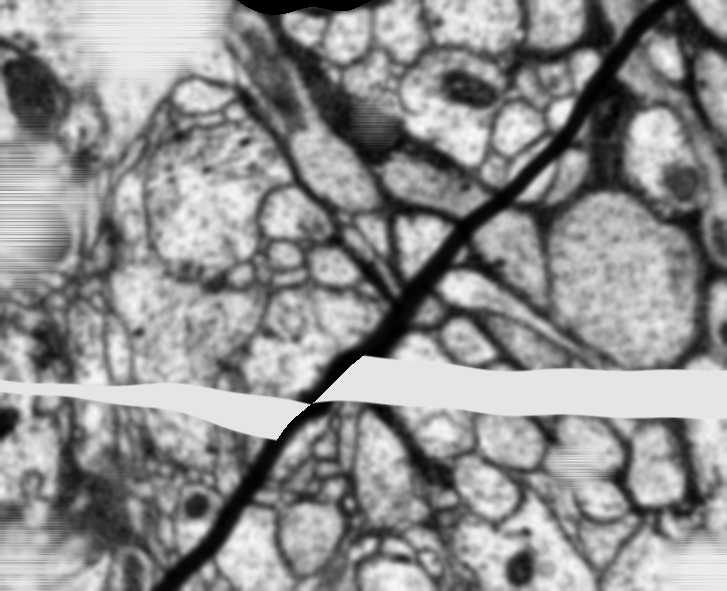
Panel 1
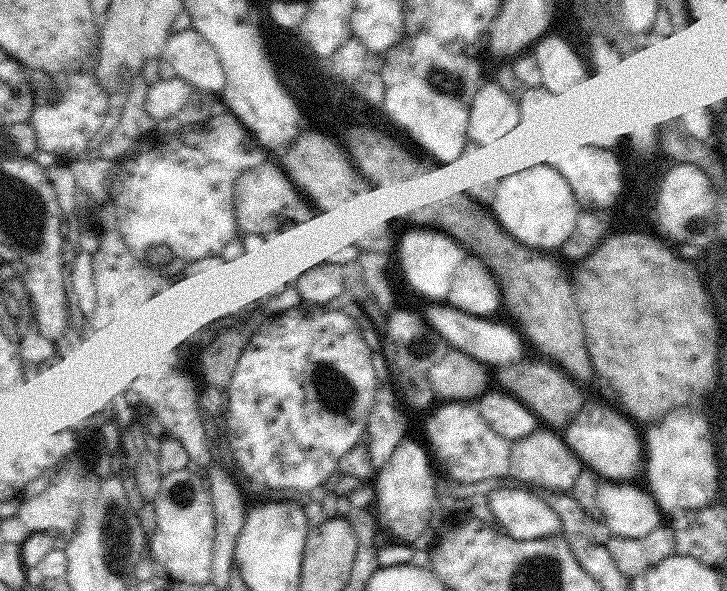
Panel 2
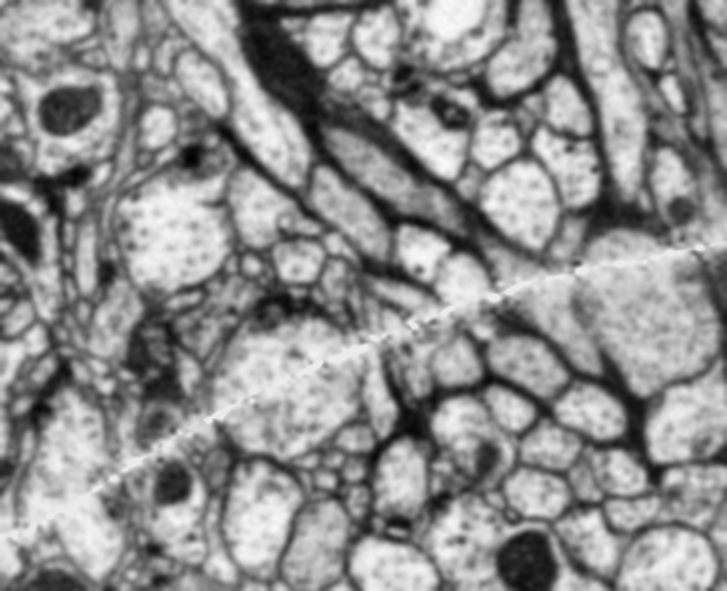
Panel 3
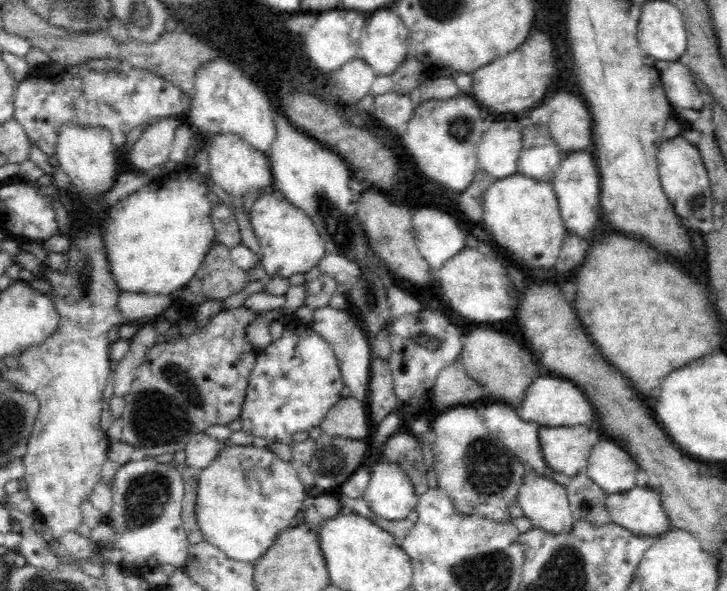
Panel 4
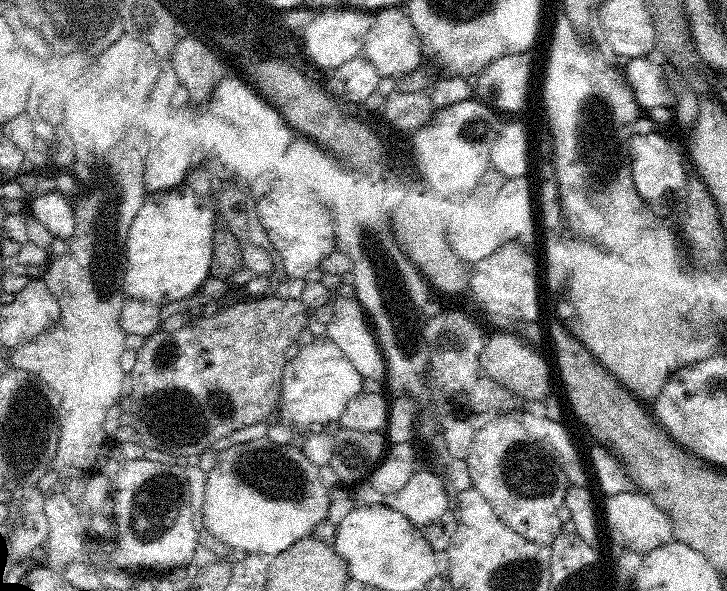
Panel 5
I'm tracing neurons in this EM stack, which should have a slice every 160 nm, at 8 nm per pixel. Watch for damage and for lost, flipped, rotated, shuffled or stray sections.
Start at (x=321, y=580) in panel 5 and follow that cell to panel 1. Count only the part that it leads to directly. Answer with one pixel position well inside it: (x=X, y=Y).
(x=310, y=533)

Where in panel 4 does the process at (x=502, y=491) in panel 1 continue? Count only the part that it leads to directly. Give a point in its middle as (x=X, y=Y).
(x=546, y=504)

